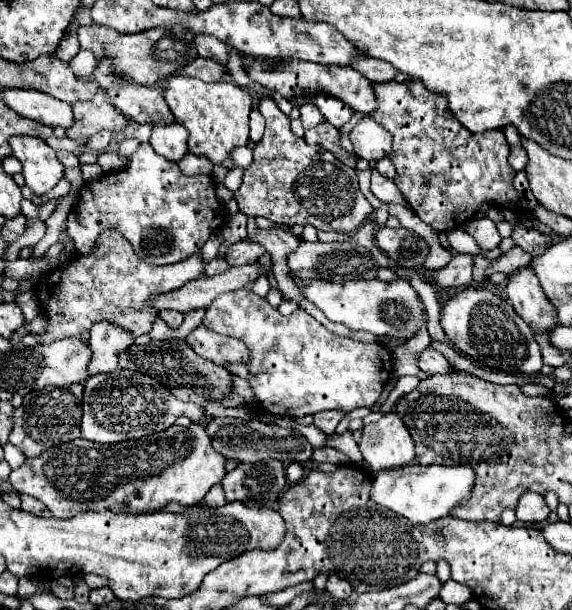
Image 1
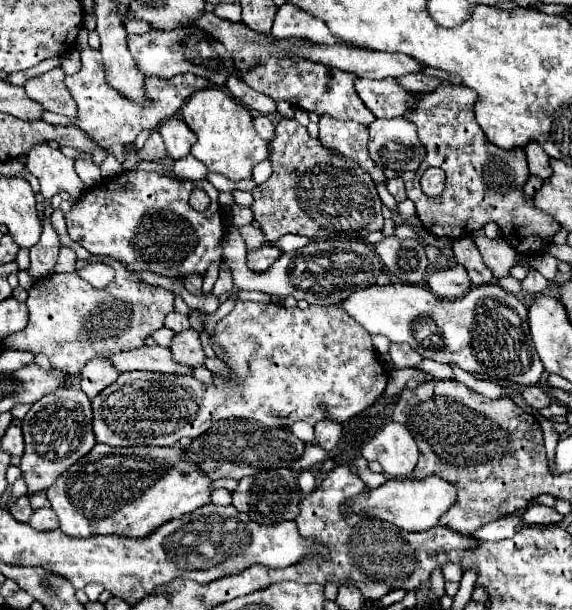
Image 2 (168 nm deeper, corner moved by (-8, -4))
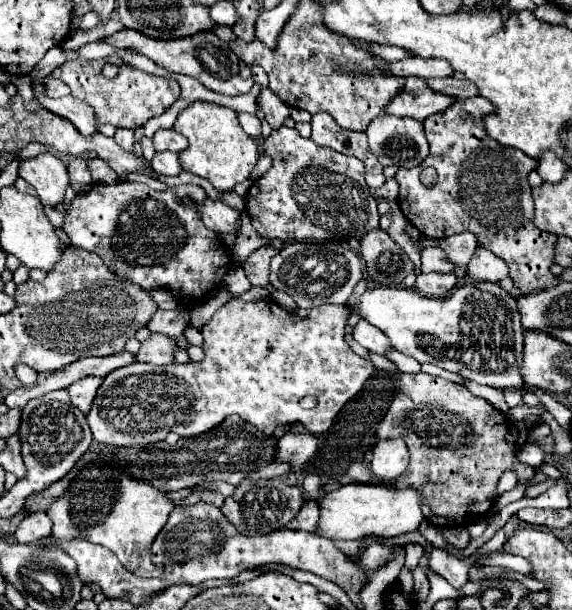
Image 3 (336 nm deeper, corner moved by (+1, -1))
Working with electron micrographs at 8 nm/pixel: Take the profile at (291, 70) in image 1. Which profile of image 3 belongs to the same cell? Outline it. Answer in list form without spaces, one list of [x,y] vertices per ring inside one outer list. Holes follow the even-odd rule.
[[[406,77],[404,89],[394,95],[394,99],[390,99],[390,103],[384,107],[384,113],[424,121],[428,115],[444,111],[450,103],[454,103],[452,97],[428,89],[424,79]]]

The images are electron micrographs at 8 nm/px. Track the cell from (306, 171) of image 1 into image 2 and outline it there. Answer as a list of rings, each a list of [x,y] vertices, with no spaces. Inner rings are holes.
[[[281,120],[275,128],[275,136],[271,140],[271,156],[273,176],[259,184],[253,194],[251,210],[255,212],[255,220],[261,224],[263,236],[267,242],[281,238],[283,234],[299,234],[313,240],[327,240],[327,238],[355,238],[363,240],[369,232],[383,228],[383,214],[381,214],[381,200],[371,176],[359,168],[359,164],[345,160],[343,156],[327,150],[317,138],[311,138],[309,132],[299,126],[297,120]]]

